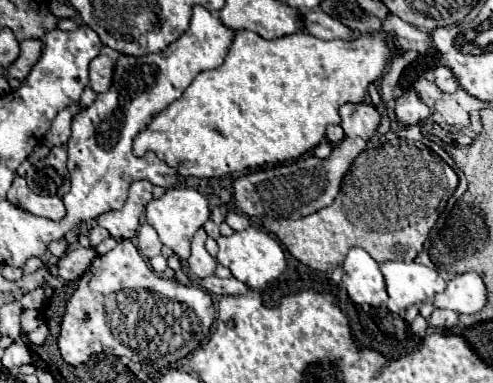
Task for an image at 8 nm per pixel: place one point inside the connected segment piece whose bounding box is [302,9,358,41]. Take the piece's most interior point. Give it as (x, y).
(317, 22)

